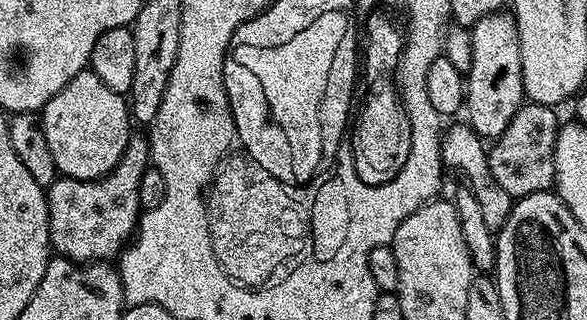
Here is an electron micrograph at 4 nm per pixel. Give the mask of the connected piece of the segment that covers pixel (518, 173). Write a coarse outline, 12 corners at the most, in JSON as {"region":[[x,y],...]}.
{"region":[[528,102],[488,150],[494,180],[513,199],[552,190],[550,106]]}

